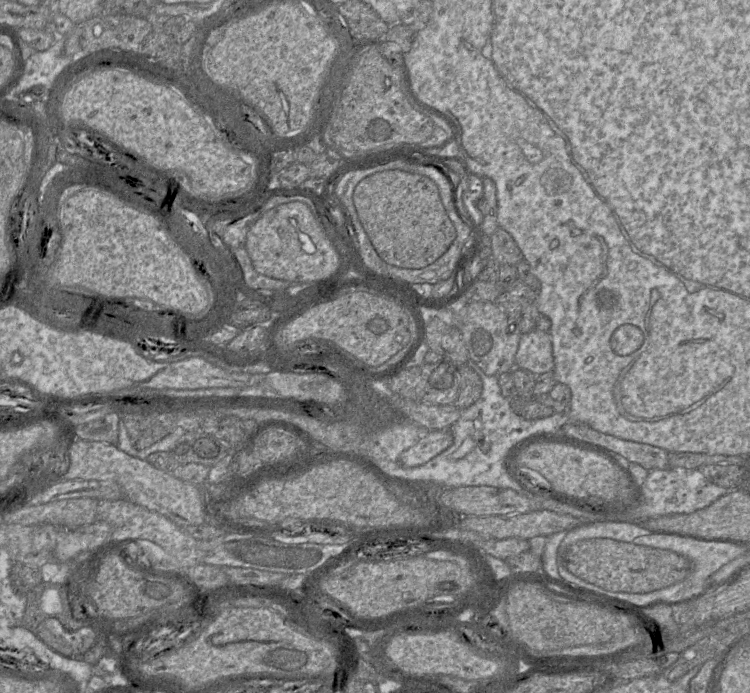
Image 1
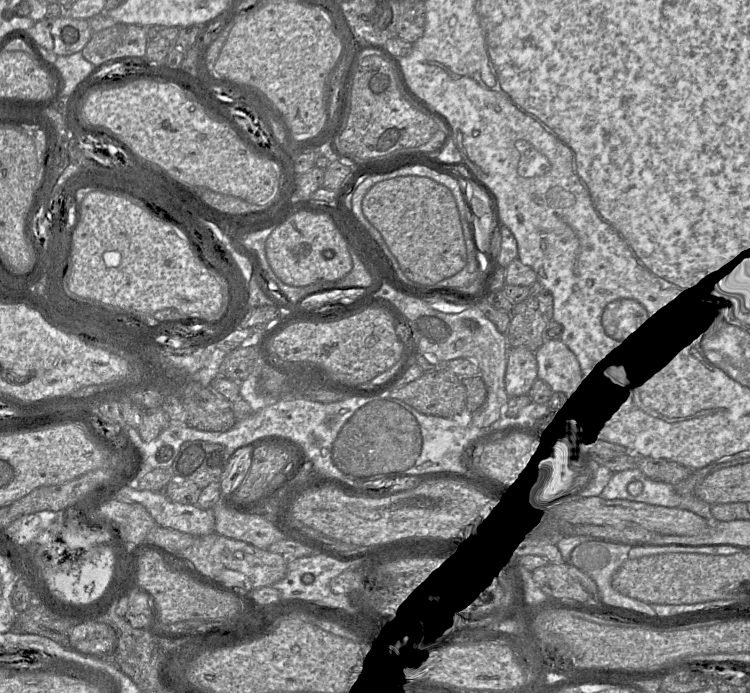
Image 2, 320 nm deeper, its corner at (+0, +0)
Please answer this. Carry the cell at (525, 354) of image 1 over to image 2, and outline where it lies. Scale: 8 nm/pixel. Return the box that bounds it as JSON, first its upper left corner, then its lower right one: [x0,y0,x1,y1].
[535,340,578,395]

